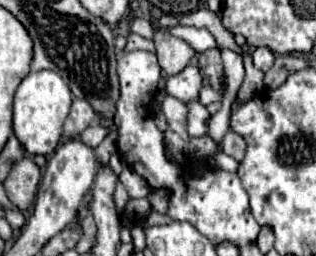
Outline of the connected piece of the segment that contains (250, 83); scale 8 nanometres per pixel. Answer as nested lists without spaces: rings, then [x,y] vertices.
[[[249,50],[245,52],[243,62],[245,62],[245,72],[247,72],[247,74],[245,74],[245,80],[243,80],[241,88],[239,88],[239,94],[237,94],[237,104],[247,102],[249,98],[253,98],[255,94],[259,94],[259,92],[265,88],[265,84],[263,84],[263,76],[265,76],[265,74],[253,66],[253,60],[251,60]]]

